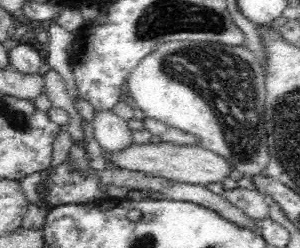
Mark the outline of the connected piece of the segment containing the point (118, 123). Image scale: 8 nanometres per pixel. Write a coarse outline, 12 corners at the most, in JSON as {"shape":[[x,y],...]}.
{"shape":[[114,111],[96,113],[92,128],[104,154],[135,145]]}

